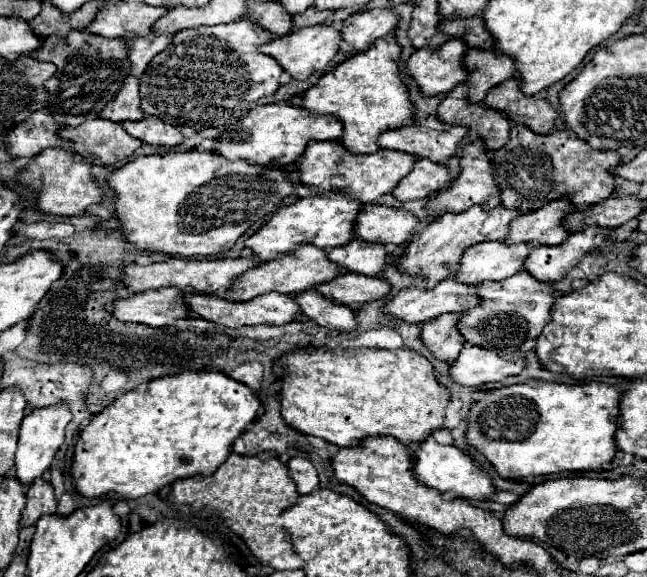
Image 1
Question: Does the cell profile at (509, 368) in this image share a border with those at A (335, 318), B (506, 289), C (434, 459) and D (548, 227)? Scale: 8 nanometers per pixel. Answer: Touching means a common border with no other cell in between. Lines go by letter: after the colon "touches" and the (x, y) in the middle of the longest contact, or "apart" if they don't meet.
A: apart
B: touches (485, 348)
C: apart
D: apart

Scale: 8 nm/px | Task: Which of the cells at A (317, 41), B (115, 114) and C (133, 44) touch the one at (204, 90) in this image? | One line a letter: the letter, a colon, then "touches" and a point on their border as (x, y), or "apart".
A: touches (269, 55)
B: touches (140, 98)
C: touches (155, 55)

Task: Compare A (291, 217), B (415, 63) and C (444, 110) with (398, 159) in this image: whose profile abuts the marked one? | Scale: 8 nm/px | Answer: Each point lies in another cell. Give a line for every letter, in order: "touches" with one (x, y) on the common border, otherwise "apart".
A: touches (340, 193)
B: apart
C: apart

